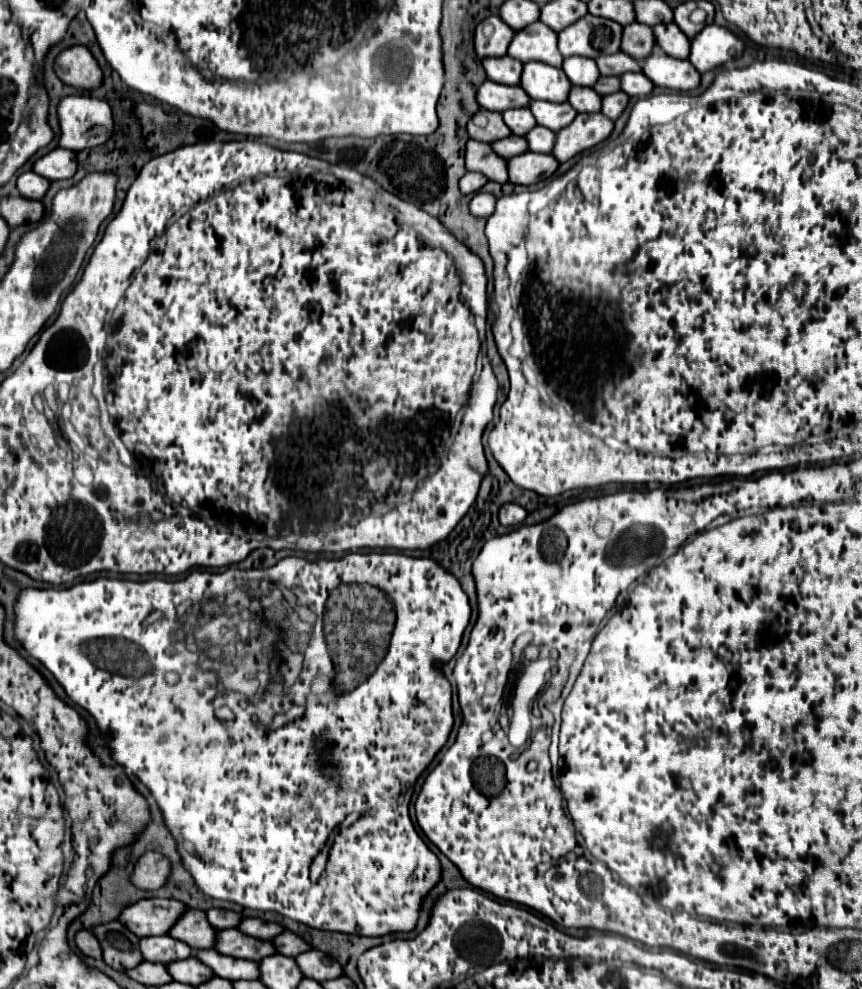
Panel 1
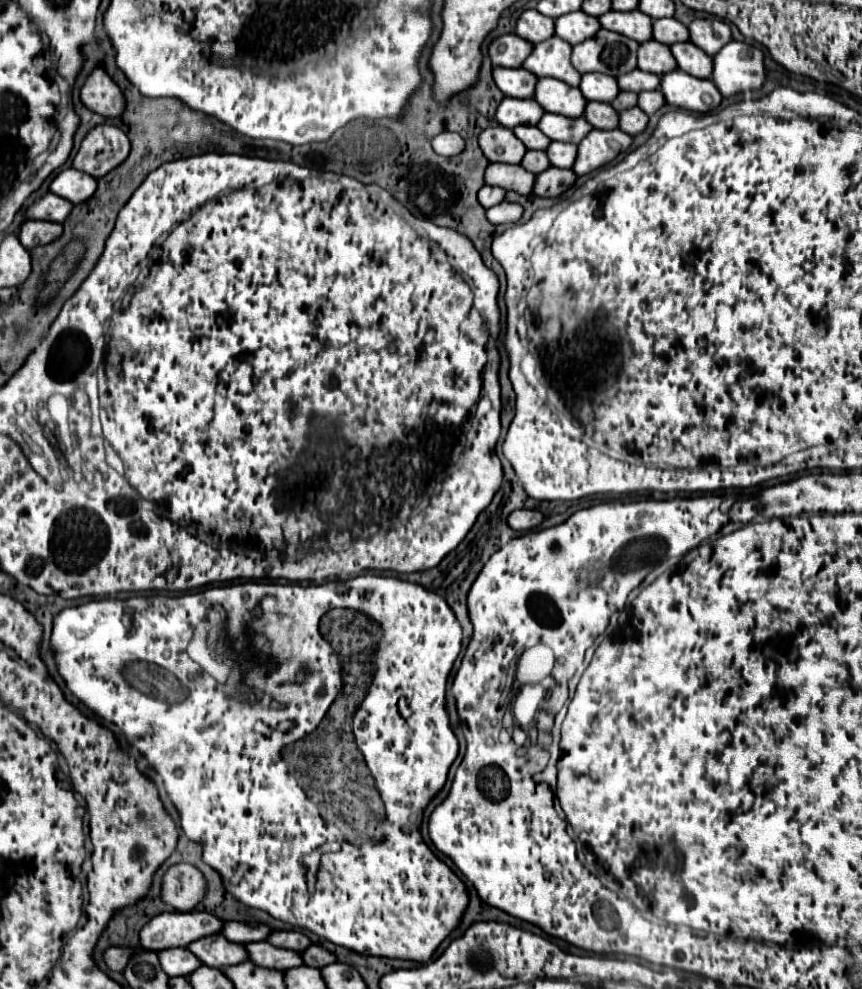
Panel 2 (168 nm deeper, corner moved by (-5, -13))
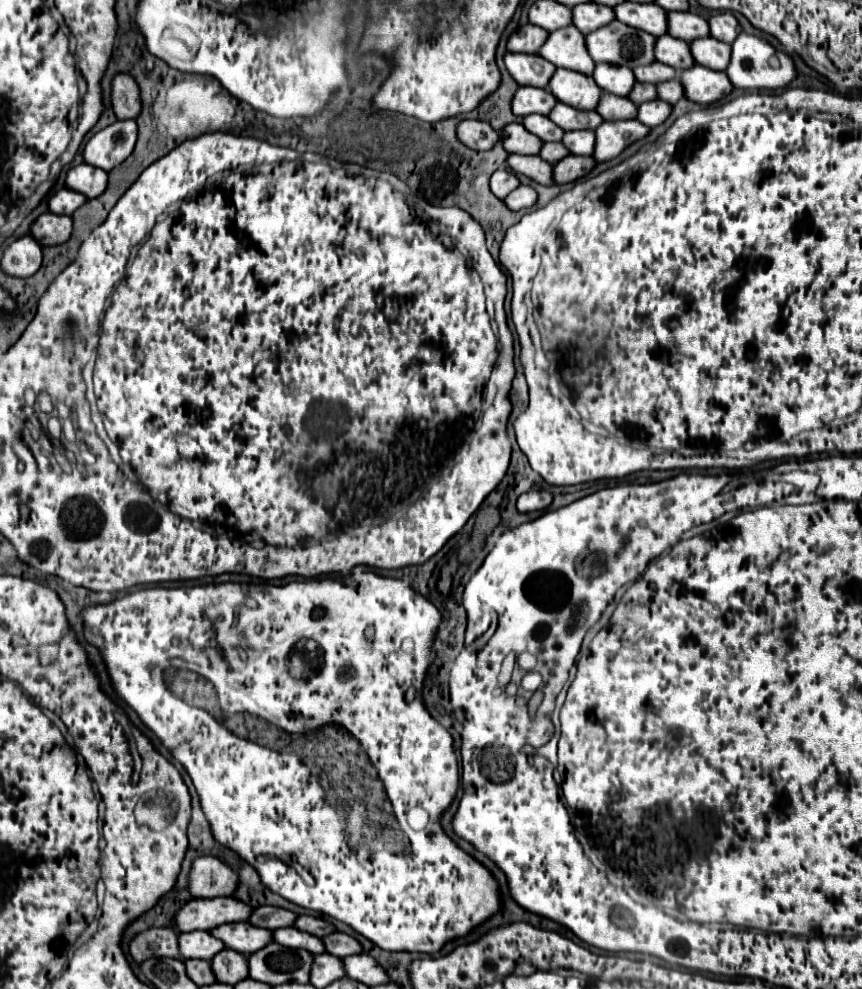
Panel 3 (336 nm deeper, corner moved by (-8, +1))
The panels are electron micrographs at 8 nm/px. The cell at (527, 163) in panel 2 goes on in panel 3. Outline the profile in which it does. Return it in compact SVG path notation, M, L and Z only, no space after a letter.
M546 142L546 144L542 146L542 150L540 150L540 156L542 156L546 162L550 162L550 164L560 162L560 160L566 158L568 154L570 154L570 152L568 152L568 148L564 148L562 142Z

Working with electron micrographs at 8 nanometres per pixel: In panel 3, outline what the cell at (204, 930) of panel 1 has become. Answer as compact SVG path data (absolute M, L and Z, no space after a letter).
M248 922L222 924L210 930L210 934L220 938L226 944L226 948L242 952L246 956L250 956L252 952L258 952L260 948L264 948L264 944L272 942L272 932L268 932L266 928L252 926Z

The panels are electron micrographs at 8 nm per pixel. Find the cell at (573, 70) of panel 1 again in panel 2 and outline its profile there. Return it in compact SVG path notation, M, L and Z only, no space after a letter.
M583 74L579 90L587 100L611 102L619 94L617 80L607 74Z

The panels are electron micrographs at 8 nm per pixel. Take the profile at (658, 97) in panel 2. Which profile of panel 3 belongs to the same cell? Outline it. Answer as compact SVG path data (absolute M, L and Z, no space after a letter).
M674 78L674 80L668 80L668 82L662 82L656 86L658 88L658 96L660 100L664 102L670 102L670 104L676 104L678 100L684 98L684 90L680 88L680 82Z

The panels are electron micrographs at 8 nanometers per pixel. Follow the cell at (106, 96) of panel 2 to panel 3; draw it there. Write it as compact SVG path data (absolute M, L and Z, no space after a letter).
M118 74L112 80L112 108L118 120L134 120L142 110L140 88L128 74Z

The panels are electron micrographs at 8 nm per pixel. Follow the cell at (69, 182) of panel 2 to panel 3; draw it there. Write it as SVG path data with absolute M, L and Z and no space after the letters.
M80 164L70 168L66 176L66 186L84 194L86 198L98 198L108 186L108 174L90 164Z

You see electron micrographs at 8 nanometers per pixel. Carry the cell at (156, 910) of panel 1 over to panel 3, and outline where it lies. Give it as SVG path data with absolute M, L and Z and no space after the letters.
M208 898L188 902L176 916L176 930L212 930L228 922L244 922L252 916L252 906L240 902L238 898Z

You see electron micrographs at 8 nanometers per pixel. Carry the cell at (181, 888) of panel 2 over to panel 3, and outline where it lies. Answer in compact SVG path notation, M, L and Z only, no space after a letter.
M200 856L190 870L190 892L194 898L234 896L238 874L214 856Z

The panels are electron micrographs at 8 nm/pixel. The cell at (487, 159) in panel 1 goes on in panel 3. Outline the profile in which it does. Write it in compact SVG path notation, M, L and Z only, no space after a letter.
M510 154L506 164L514 170L520 172L532 180L536 180L538 184L544 186L552 186L554 178L552 178L552 164L544 162L540 156L520 156L520 154Z

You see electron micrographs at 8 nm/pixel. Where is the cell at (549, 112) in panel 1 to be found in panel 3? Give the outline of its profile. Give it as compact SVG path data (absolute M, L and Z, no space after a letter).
M562 102L556 104L556 108L548 114L562 130L596 130L604 120L598 116L598 112L588 110L576 110L572 106L566 106Z

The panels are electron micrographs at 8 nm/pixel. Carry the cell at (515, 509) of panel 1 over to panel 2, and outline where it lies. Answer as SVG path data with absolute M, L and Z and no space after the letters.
M515 510L515 512L507 518L509 526L511 526L513 530L517 530L517 532L527 532L527 530L539 526L541 520L543 520L543 514L537 512L537 510Z

